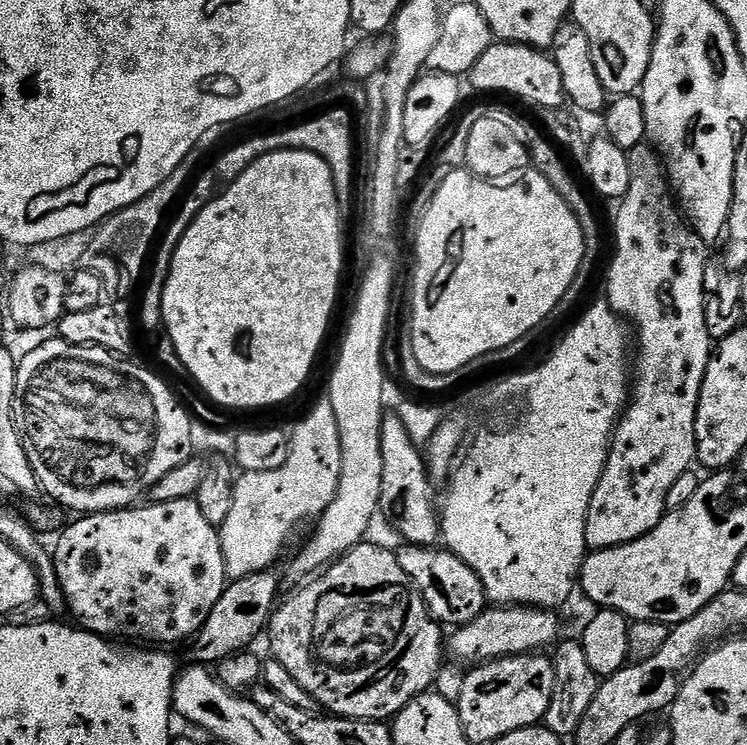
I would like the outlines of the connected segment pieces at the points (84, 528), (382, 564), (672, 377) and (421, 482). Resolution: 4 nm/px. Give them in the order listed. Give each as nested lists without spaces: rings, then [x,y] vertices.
[[[184,499],[178,501],[166,501],[161,504],[144,502],[139,506],[131,508],[119,508],[116,512],[93,512],[79,517],[77,524],[72,524],[60,536],[60,541],[54,547],[54,559],[56,562],[56,573],[58,582],[62,586],[64,603],[67,611],[76,615],[75,623],[86,632],[94,632],[97,636],[105,638],[116,638],[112,636],[125,636],[125,641],[140,642],[145,640],[148,646],[172,646],[179,640],[195,637],[200,629],[204,627],[206,618],[210,618],[210,610],[218,606],[218,598],[222,598],[229,579],[226,566],[223,560],[223,550],[220,545],[220,533],[217,525],[206,522],[206,517],[202,515],[202,510],[198,502],[194,499]]]
[[[361,542],[349,552],[344,553],[339,560],[328,565],[311,582],[305,583],[304,588],[297,596],[292,596],[288,601],[281,603],[272,613],[272,619],[269,620],[266,629],[266,640],[272,643],[271,655],[286,670],[290,670],[290,678],[306,690],[316,700],[321,709],[327,710],[334,716],[345,716],[351,720],[378,720],[381,722],[391,721],[403,708],[410,703],[416,696],[429,691],[435,685],[437,676],[442,669],[440,659],[446,656],[446,636],[443,636],[441,625],[433,620],[432,615],[428,613],[426,602],[420,597],[420,592],[416,589],[406,570],[398,562],[396,552],[393,549],[379,548],[376,544]]]
[[[643,142],[631,148],[628,161],[630,190],[617,207],[620,209],[616,212],[616,253],[608,268],[606,300],[634,329],[634,379],[630,384],[630,403],[612,434],[608,461],[594,490],[586,518],[586,542],[592,550],[634,542],[642,534],[654,530],[668,511],[666,494],[670,494],[670,486],[674,486],[674,481],[682,478],[696,460],[696,411],[702,382],[706,380],[706,370],[714,351],[714,341],[707,333],[704,313],[704,255],[709,245],[692,229],[678,207],[664,161],[651,143]]]
[[[399,414],[385,415],[380,441],[382,442],[382,490],[379,511],[392,523],[392,528],[401,536],[401,541],[416,544],[420,548],[439,545],[442,540],[441,517],[438,515],[438,500],[432,497],[434,481],[428,470],[425,453],[412,439]]]

